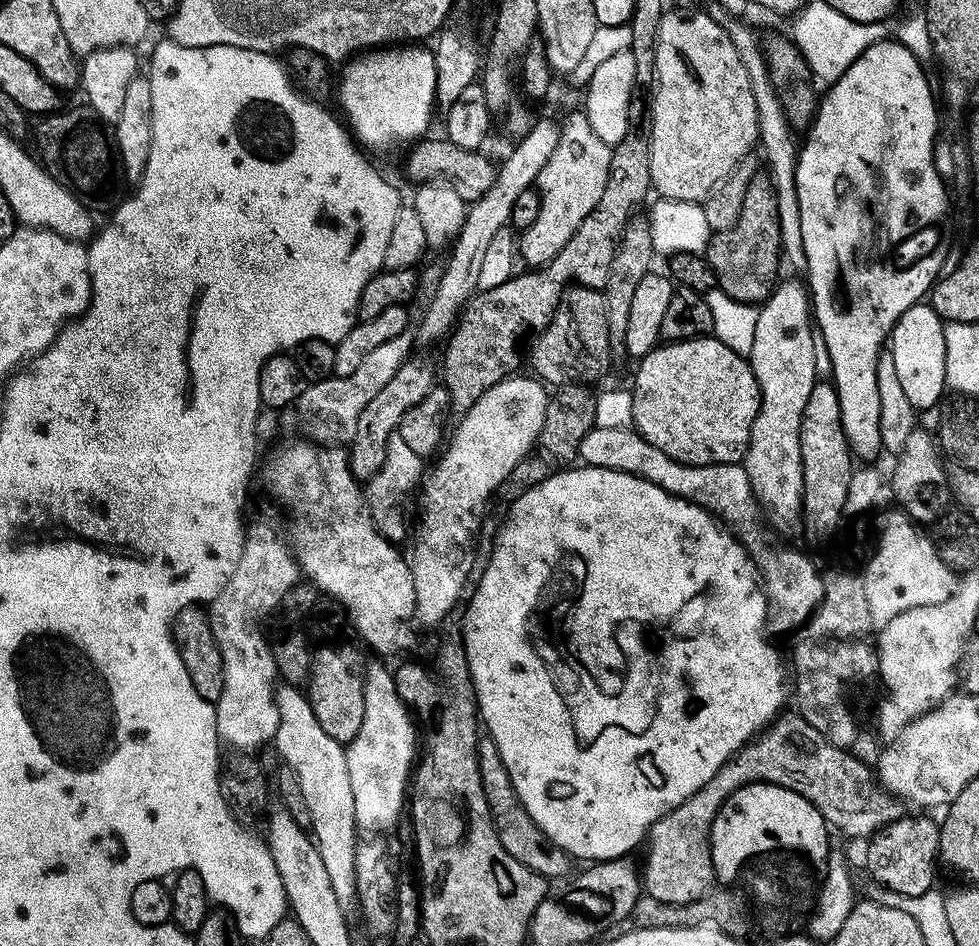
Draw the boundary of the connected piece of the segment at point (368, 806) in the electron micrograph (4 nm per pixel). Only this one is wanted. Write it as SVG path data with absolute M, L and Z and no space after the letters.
M371 661L363 690L364 715L360 730L345 747L346 770L350 770L350 790L354 790L357 825L363 831L365 828L368 832L388 832L399 822L400 810L406 806L418 740L414 738L411 713L398 696L395 673L390 666Z

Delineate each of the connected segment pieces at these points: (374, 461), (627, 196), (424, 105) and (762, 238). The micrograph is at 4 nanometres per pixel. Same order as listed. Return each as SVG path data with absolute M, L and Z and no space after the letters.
M409 358L404 361L398 374L394 374L394 378L390 378L390 382L386 382L386 386L378 390L378 394L374 394L370 406L366 406L366 410L362 410L362 418L358 418L358 430L350 445L350 463L352 472L362 482L367 482L371 476L379 477L383 473L391 436L397 433L406 412L418 402L422 402L437 383L437 369L435 372L426 361L416 359Z
M640 94L633 95L630 102L630 110L628 111L628 129L626 134L622 134L620 140L615 141L611 145L612 157L610 158L610 174L608 175L608 181L606 182L606 190L602 190L602 198L598 198L598 206L594 206L594 210L590 210L590 214L586 214L586 218L582 218L582 226L578 226L578 230L574 230L574 238L570 238L570 242L566 242L566 246L562 246L562 250L556 257L554 257L549 264L537 267L535 270L524 270L519 274L513 274L506 282L502 282L500 286L491 287L490 289L479 289L475 295L472 295L467 304L459 311L459 316L456 318L454 327L452 328L450 335L447 337L446 343L448 345L444 348L444 372L442 368L442 385L449 394L449 402L451 407L455 409L457 413L463 414L470 410L470 406L474 406L474 402L478 402L478 398L482 398L482 394L486 394L486 390L490 390L490 386L494 386L498 382L508 379L517 371L516 368L520 364L520 351L529 347L530 341L533 339L532 328L540 327L540 330L548 330L552 327L552 319L556 316L556 311L560 308L560 300L562 304L562 297L568 292L570 286L580 285L582 287L590 287L596 289L603 289L606 278L610 274L610 266L614 262L616 257L616 251L620 249L620 240L624 237L624 232L628 228L628 221L633 219L636 207L644 200L644 195L650 192L652 188L652 179L650 178L650 146L652 145L652 109L649 101L640 97Z
M377 46L351 57L343 68L344 73L340 76L340 108L344 111L343 119L355 143L361 149L367 150L373 157L388 156L399 144L407 140L416 142L428 132L428 123L437 107L434 56L429 49L424 49L424 46Z
M758 174L752 179L746 190L746 202L742 202L742 214L738 214L738 222L713 235L708 242L706 259L718 288L730 298L755 306L768 299L778 280L776 271L782 265L782 249L776 192L767 175Z

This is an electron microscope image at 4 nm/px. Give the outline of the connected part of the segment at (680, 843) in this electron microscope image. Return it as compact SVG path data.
M781 711L764 731L757 732L747 744L740 747L722 765L718 774L714 774L714 778L710 778L710 782L702 785L693 796L686 798L686 802L682 802L677 808L658 818L658 822L652 824L652 829L648 831L646 837L648 853L644 856L644 868L642 864L643 895L658 898L658 902L685 904L702 898L710 891L714 884L708 841L712 823L726 798L748 784L777 784L786 790L794 790L794 794L802 794L802 798L806 798L806 802L814 805L822 813L825 821L844 838L853 836L856 840L862 839L861 841L871 838L881 828L905 815L905 805L893 793L887 792L880 786L880 781L876 779L869 765L867 768L858 757L851 756L853 754L851 751L836 748L827 742L826 738L810 726L798 711L788 711Z

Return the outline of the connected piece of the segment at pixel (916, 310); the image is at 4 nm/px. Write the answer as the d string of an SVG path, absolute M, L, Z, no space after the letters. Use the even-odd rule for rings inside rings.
M921 302L899 316L888 339L902 390L910 404L920 412L932 407L938 400L940 374L945 370L944 325L945 321L933 310L931 303Z

